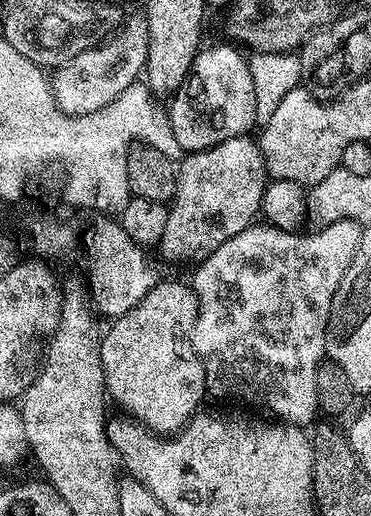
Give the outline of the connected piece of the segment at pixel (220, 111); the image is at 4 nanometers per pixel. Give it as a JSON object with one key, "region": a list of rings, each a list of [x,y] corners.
{"region":[[[219,43],[216,47],[204,46],[200,49],[195,55],[195,60],[185,81],[170,96],[169,114],[173,137],[182,145],[184,152],[204,151],[213,145],[221,145],[221,141],[229,141],[233,137],[247,135],[250,127],[256,126],[257,93],[253,89],[251,64],[245,55],[243,59],[242,53],[244,54],[244,52],[238,46],[227,43]]]}

